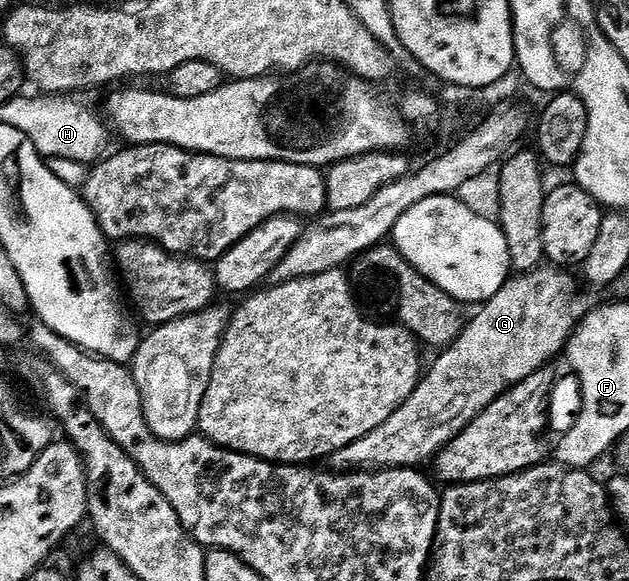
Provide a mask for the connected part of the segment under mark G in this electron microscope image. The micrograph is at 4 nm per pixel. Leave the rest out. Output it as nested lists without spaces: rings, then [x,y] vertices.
[[[562,269],[546,271],[524,271],[515,274],[506,280],[506,284],[487,303],[481,304],[474,316],[469,316],[468,322],[463,326],[460,337],[451,347],[439,350],[434,364],[429,364],[428,370],[419,379],[412,397],[384,421],[372,433],[352,441],[352,445],[344,445],[336,453],[328,456],[329,470],[345,473],[352,470],[377,471],[379,469],[393,469],[396,467],[417,468],[418,463],[433,460],[442,448],[449,445],[465,427],[492,401],[496,401],[504,392],[514,384],[532,377],[540,368],[551,362],[553,355],[563,354],[566,342],[574,333],[578,322],[574,320],[575,294],[579,288],[574,279]]]

